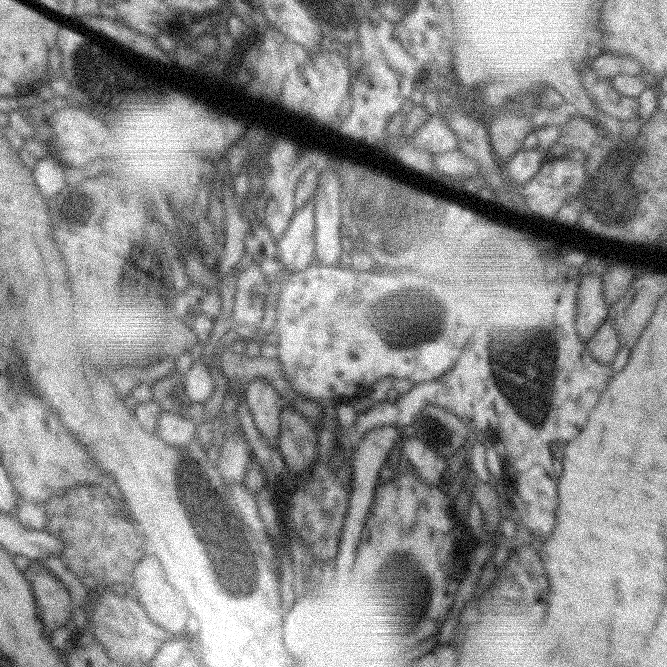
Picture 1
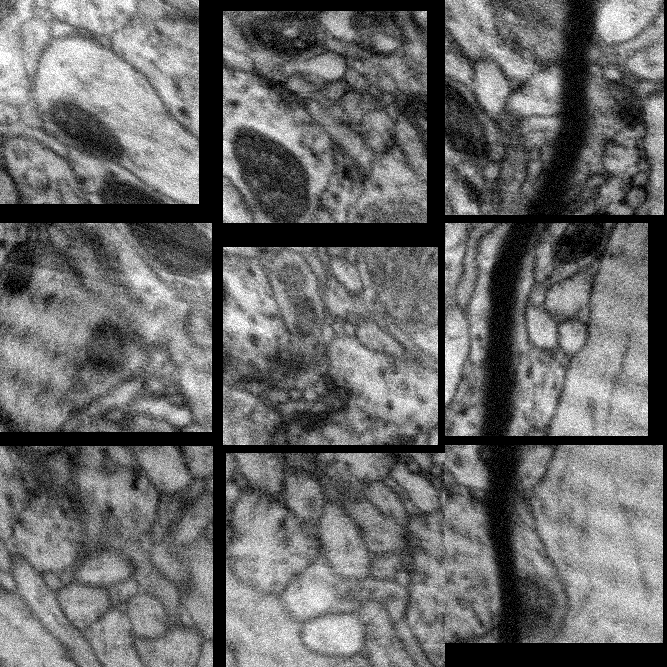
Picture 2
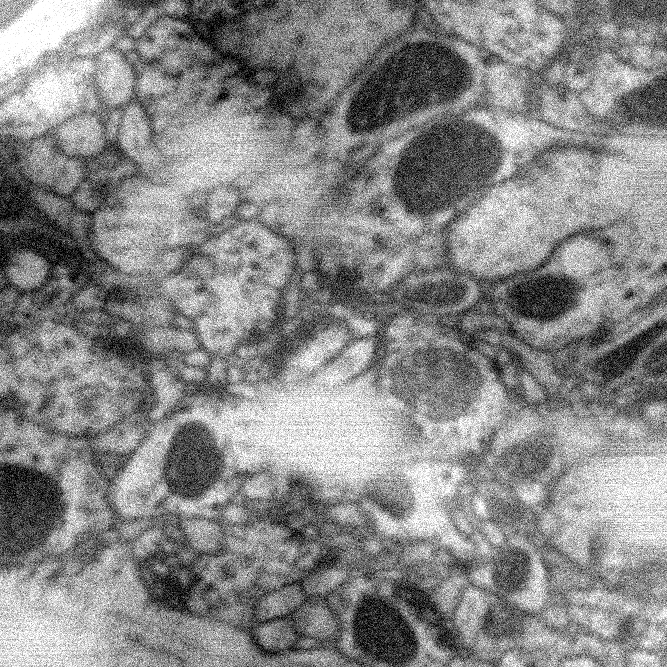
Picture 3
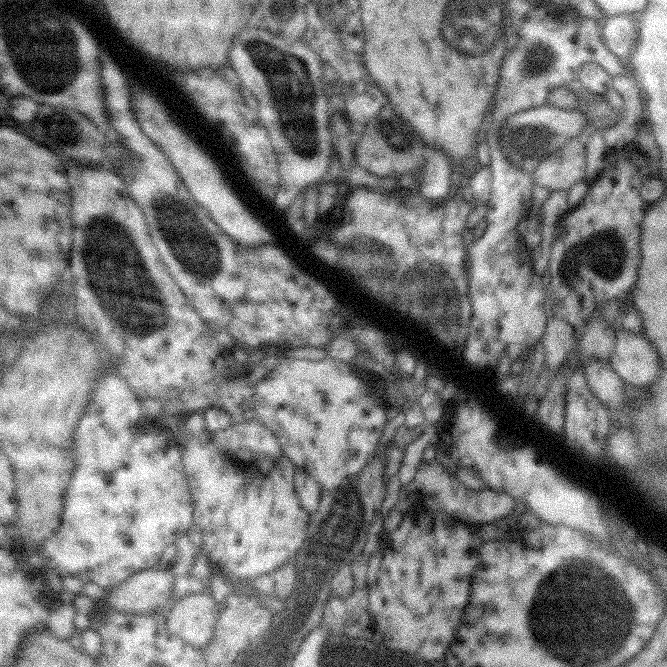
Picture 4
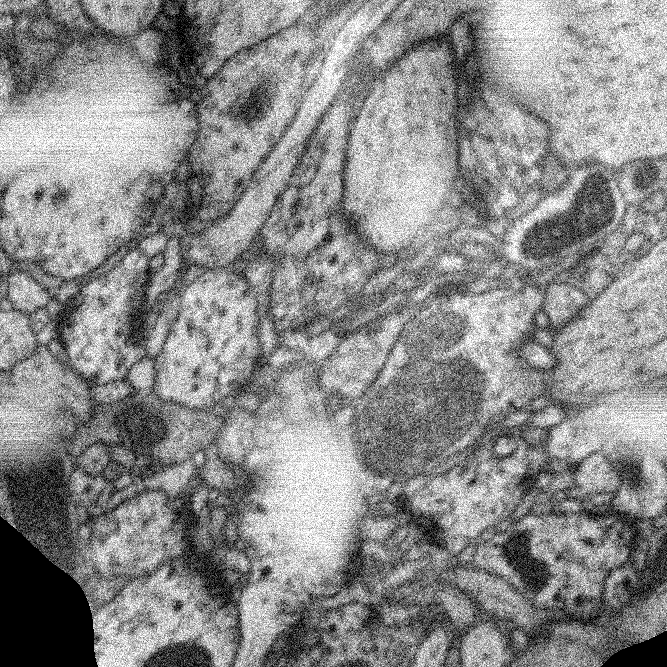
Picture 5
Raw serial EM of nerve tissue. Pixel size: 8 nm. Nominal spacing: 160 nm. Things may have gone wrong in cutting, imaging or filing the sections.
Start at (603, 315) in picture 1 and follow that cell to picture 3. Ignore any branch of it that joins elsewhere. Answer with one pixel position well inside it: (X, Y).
(281, 604)

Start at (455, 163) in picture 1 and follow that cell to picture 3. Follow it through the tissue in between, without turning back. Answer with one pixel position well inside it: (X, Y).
(519, 578)

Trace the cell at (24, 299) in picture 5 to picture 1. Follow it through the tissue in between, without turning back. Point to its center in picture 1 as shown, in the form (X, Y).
(55, 604)

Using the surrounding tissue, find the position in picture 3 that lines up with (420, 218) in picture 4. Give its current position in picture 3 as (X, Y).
(466, 442)

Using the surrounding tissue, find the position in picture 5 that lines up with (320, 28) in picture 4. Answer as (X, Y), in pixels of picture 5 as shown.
(641, 217)

